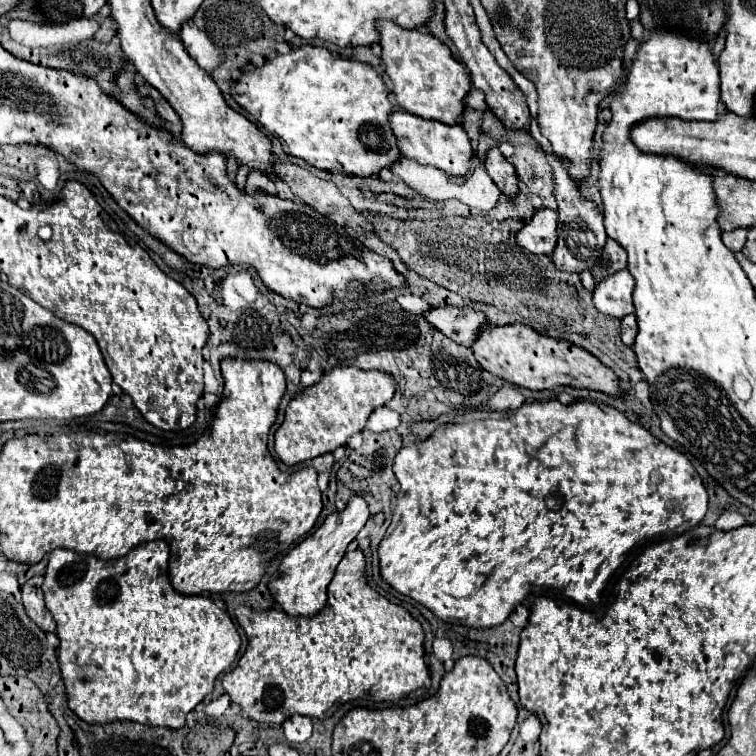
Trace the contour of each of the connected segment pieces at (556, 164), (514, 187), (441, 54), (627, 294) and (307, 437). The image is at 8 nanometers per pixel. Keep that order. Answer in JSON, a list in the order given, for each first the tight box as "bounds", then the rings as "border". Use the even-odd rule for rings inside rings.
[{"bounds":[530,117,608,273],"border":[[[531,117],[530,133],[534,133],[536,141],[542,145],[542,149],[548,155],[548,163],[552,167],[552,177],[554,177],[554,197],[558,203],[558,245],[552,253],[554,265],[560,271],[574,271],[574,273],[582,273],[586,269],[590,269],[594,265],[594,259],[598,259],[598,255],[602,253],[602,247],[608,239],[606,231],[604,231],[604,219],[602,213],[598,211],[598,207],[588,201],[578,187],[574,187],[574,181],[568,177],[568,171],[562,167],[562,163],[552,155],[552,147],[550,141],[544,139],[544,135],[540,133],[538,122]]]},{"bounds":[486,149,518,201],"border":[[[490,149],[486,155],[486,171],[498,189],[514,201],[518,197],[518,175],[514,165],[510,165],[498,149]]]},{"bounds":[378,21,472,125],"border":[[[378,21],[378,31],[382,37],[382,61],[398,105],[422,119],[456,125],[464,111],[464,97],[472,87],[466,67],[454,59],[442,41],[422,29],[404,29],[392,21]]]},{"bounds":[594,269,634,319],"border":[[[622,269],[606,279],[602,279],[594,289],[594,305],[600,313],[622,319],[634,313],[632,303],[634,291],[634,277],[628,269]]]},{"bounds":[274,367,396,465],"border":[[[334,367],[332,371],[328,371],[326,375],[322,375],[322,379],[306,389],[300,389],[292,401],[286,407],[286,419],[284,423],[278,427],[276,435],[274,435],[274,449],[278,453],[278,457],[286,463],[286,465],[296,465],[300,461],[308,461],[314,459],[318,455],[330,453],[340,445],[346,445],[346,441],[356,433],[362,431],[368,415],[376,409],[386,405],[392,397],[394,397],[396,385],[394,385],[394,377],[386,371],[364,371],[358,367]]]}]

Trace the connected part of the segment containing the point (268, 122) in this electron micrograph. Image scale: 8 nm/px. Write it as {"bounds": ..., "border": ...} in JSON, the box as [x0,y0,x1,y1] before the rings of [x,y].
{"bounds":[232,45,402,177],"border":[[[312,45],[292,49],[288,55],[278,55],[256,71],[244,71],[232,87],[232,97],[236,99],[236,103],[254,119],[258,119],[270,135],[280,139],[286,155],[300,157],[322,171],[338,171],[358,177],[378,175],[382,169],[392,167],[402,159],[398,141],[388,121],[392,113],[388,95],[390,89],[386,87],[382,75],[374,71],[374,67],[360,61],[336,59],[328,49]]]}

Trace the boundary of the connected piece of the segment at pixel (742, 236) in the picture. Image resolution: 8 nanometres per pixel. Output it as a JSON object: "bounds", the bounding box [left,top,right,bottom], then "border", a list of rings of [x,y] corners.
{"bounds":[722,229,748,253],"border":[[[734,229],[730,233],[722,233],[722,241],[732,253],[738,253],[738,251],[742,251],[742,247],[746,243],[746,233],[748,233],[746,229]]]}

